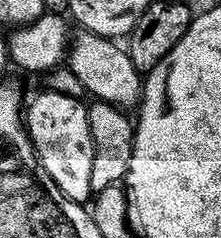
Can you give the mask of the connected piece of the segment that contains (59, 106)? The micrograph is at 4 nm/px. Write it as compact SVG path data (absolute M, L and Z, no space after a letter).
M45 88L41 94L36 94L32 98L32 103L26 106L26 125L28 127L28 138L32 142L32 147L36 149L36 155L40 161L40 166L46 168L50 180L58 184L58 188L64 193L65 198L71 202L87 203L93 197L94 191L90 184L90 172L94 169L94 140L90 136L90 120L88 119L87 105L68 92L61 92L51 88Z

